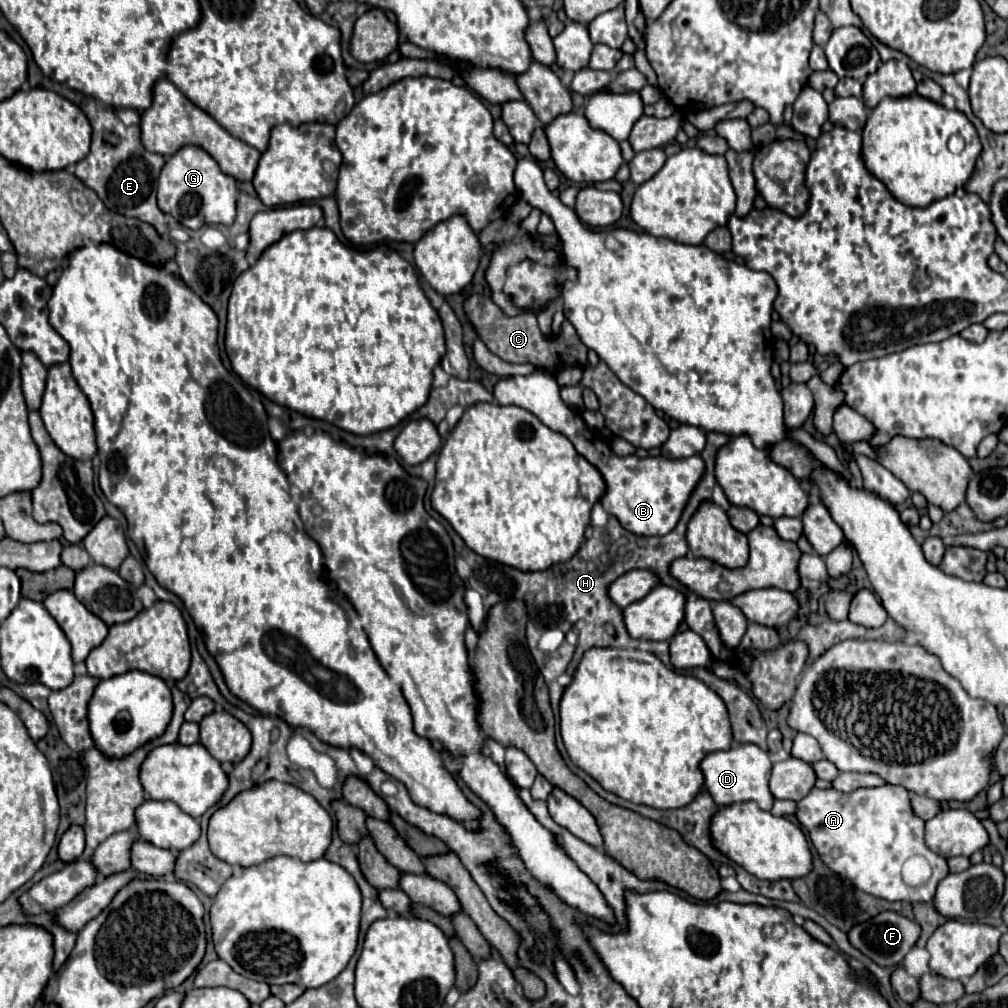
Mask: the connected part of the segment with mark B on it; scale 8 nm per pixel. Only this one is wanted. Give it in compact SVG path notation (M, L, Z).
M536 370L528 376L512 376L500 380L494 388L494 396L500 400L500 404L514 404L530 410L550 430L564 434L574 444L574 448L602 474L606 482L606 492L600 498L602 508L616 516L622 528L626 528L632 534L664 536L666 532L672 532L694 488L702 480L702 472L706 472L706 464L700 456L690 456L682 460L672 460L666 456L636 458L634 454L624 458L616 456L600 438L600 434L592 432L582 420L582 416L564 404L556 378L552 374L546 374L544 370Z

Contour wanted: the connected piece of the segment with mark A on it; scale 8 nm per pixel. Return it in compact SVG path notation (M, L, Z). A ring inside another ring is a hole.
M882 784L876 788L856 788L852 792L812 788L808 796L796 802L796 818L808 832L808 838L818 856L822 856L822 862L830 870L852 880L858 890L870 892L872 896L890 902L930 902L934 898L936 884L948 876L946 860L928 850L924 842L926 822L918 820L918 816L910 812L910 792L902 786ZM912 856L924 856L932 868L932 876L920 886L910 886L902 878L902 866Z

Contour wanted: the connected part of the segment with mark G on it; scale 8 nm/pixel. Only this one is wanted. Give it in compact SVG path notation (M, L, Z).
M182 146L172 154L158 178L158 206L182 226L196 230L204 224L232 224L236 216L236 180L224 174L216 160L200 146Z

